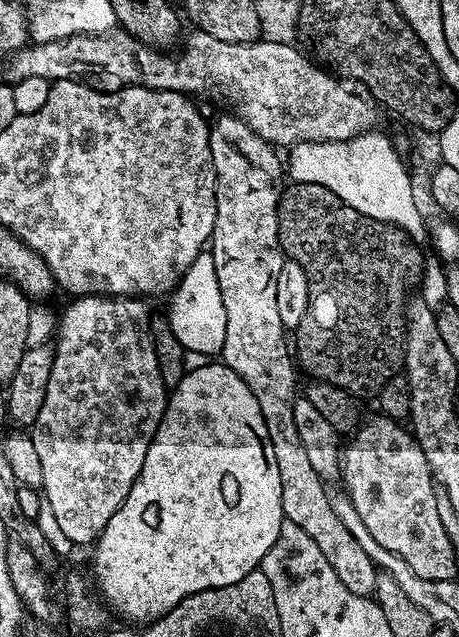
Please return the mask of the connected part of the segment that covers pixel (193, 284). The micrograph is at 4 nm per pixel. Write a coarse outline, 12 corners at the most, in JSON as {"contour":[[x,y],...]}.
{"contour":[[209,257],[175,287],[166,317],[185,351],[219,355],[226,308]]}

